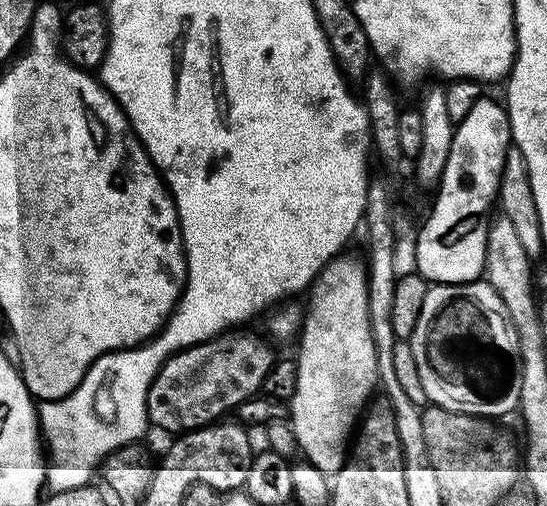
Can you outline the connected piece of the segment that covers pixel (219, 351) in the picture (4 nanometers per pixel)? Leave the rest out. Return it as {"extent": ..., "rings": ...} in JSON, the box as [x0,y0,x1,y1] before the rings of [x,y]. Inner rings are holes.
{"extent":[148,329,278,433],"rings":[[[229,329],[219,335],[215,335],[213,339],[206,340],[204,343],[199,343],[193,347],[188,347],[184,351],[177,351],[176,354],[169,357],[168,360],[166,360],[162,366],[160,366],[160,371],[156,375],[156,380],[148,385],[148,417],[153,424],[164,423],[166,430],[176,431],[172,433],[183,432],[189,425],[207,425],[214,420],[217,420],[221,416],[219,413],[223,407],[232,407],[232,409],[239,408],[240,404],[245,403],[247,399],[253,398],[253,396],[255,396],[257,392],[261,390],[261,388],[263,388],[264,382],[266,381],[266,373],[270,373],[270,369],[276,364],[276,360],[278,358],[277,352],[272,352],[273,344],[269,342],[269,340],[265,338],[263,334],[260,336],[255,335],[255,333],[252,331],[240,330],[244,329]]]}

